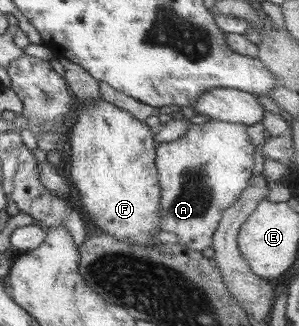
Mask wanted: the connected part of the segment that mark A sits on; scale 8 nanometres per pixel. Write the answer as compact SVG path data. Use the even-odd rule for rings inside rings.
M208 120L201 125L191 125L177 141L156 145L156 168L162 189L160 211L161 231L175 233L180 244L197 251L203 251L212 245L212 235L218 228L224 209L235 203L241 192L248 186L253 175L253 155L256 147L249 141L248 125Z

